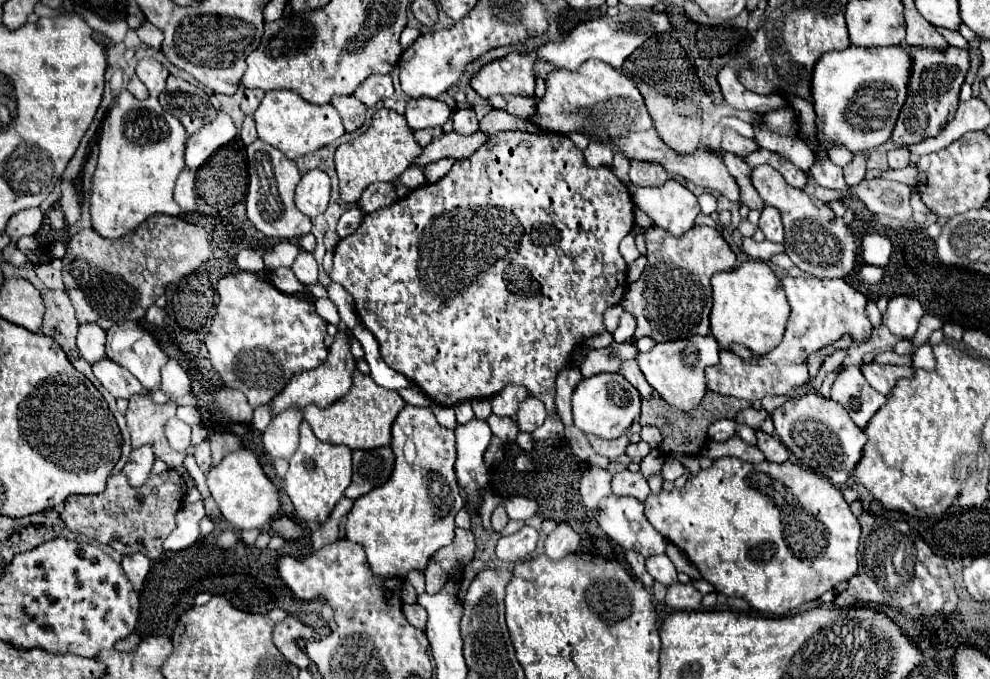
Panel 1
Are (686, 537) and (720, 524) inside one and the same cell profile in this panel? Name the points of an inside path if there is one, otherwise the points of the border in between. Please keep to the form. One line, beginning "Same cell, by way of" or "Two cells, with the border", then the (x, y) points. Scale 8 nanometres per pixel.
Same cell, by way of (702, 527)

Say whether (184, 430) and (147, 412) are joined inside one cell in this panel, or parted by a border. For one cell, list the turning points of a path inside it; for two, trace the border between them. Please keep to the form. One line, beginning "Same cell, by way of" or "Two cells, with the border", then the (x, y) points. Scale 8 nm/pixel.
Two cells, with the border (176, 416), (172, 417), (164, 427), (165, 436), (170, 447), (174, 451), (185, 452), (191, 444)

